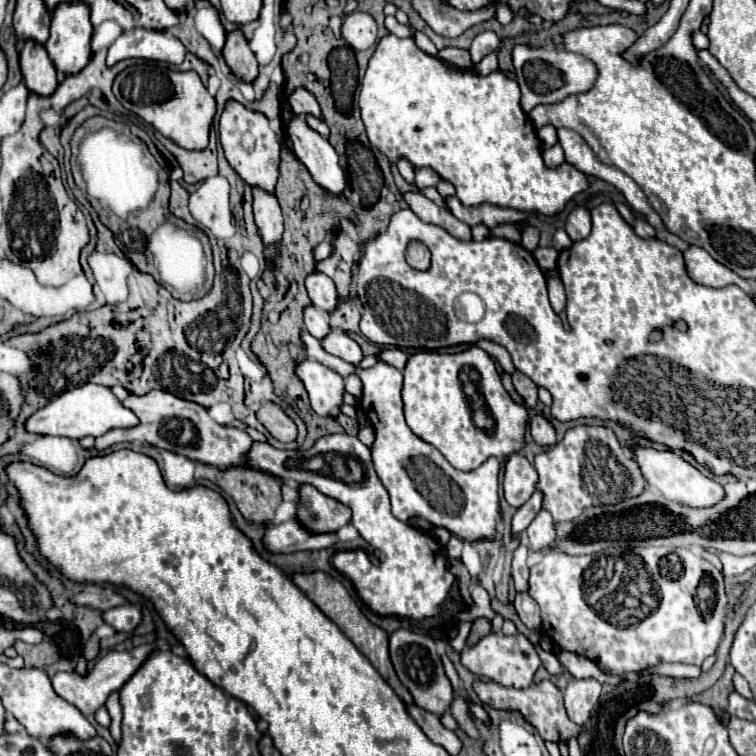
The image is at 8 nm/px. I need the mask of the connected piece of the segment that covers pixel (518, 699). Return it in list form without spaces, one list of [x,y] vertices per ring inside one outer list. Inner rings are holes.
[[[477,680],[475,682],[475,692],[479,696],[479,700],[487,706],[493,706],[493,708],[499,708],[499,710],[519,710],[527,722],[531,722],[537,732],[541,734],[543,740],[553,740],[557,742],[559,738],[565,738],[569,740],[571,736],[577,736],[581,732],[581,726],[573,724],[567,714],[565,714],[565,708],[563,708],[563,694],[555,688],[553,682],[549,680],[543,680],[541,684],[537,686],[531,686],[531,688],[525,688],[525,690],[515,690],[515,688],[505,688],[497,682],[481,682]]]

